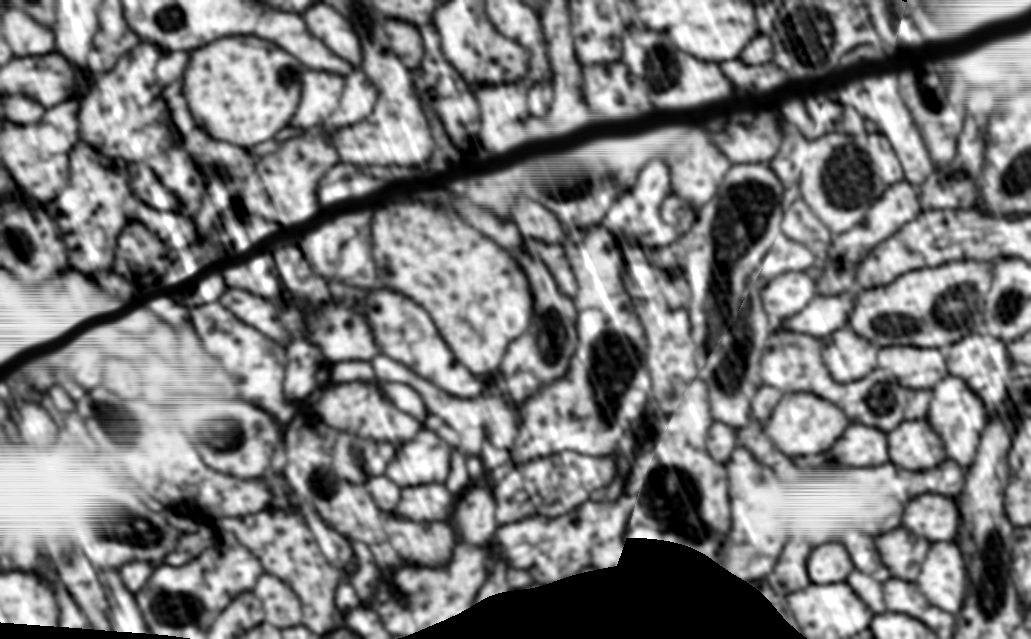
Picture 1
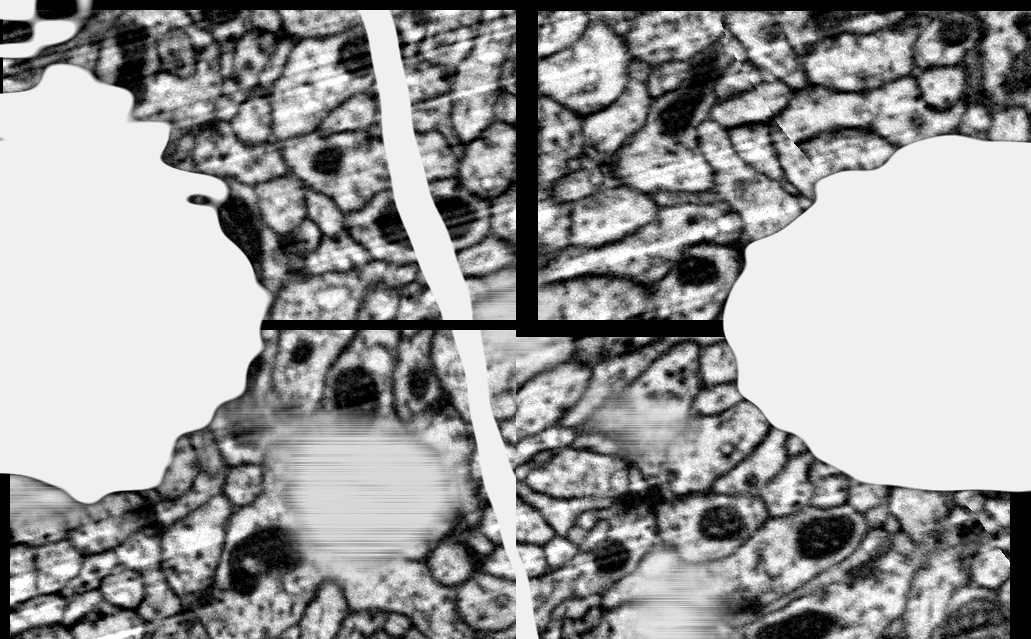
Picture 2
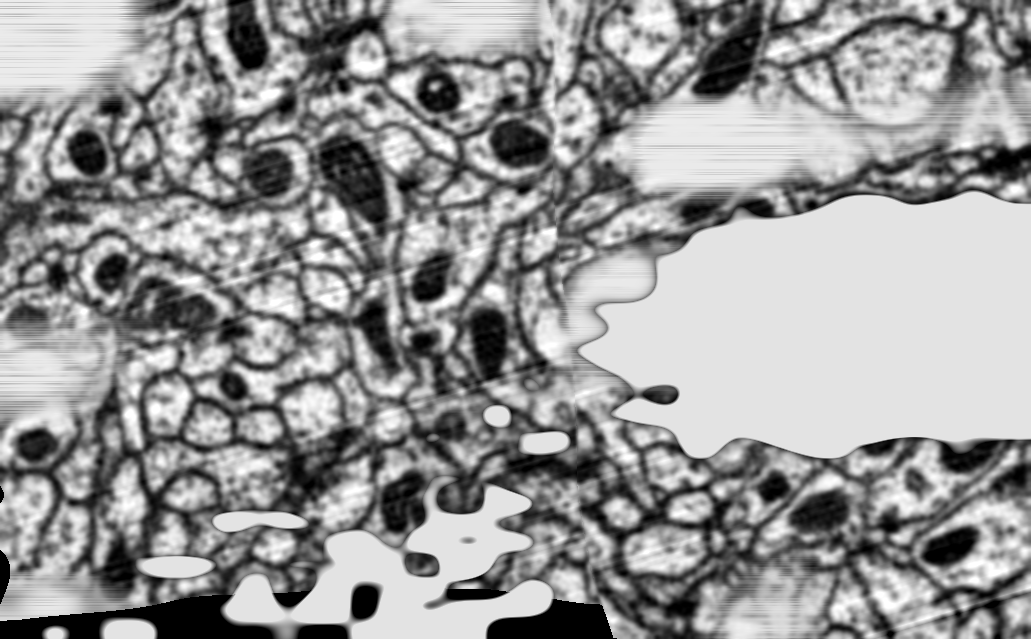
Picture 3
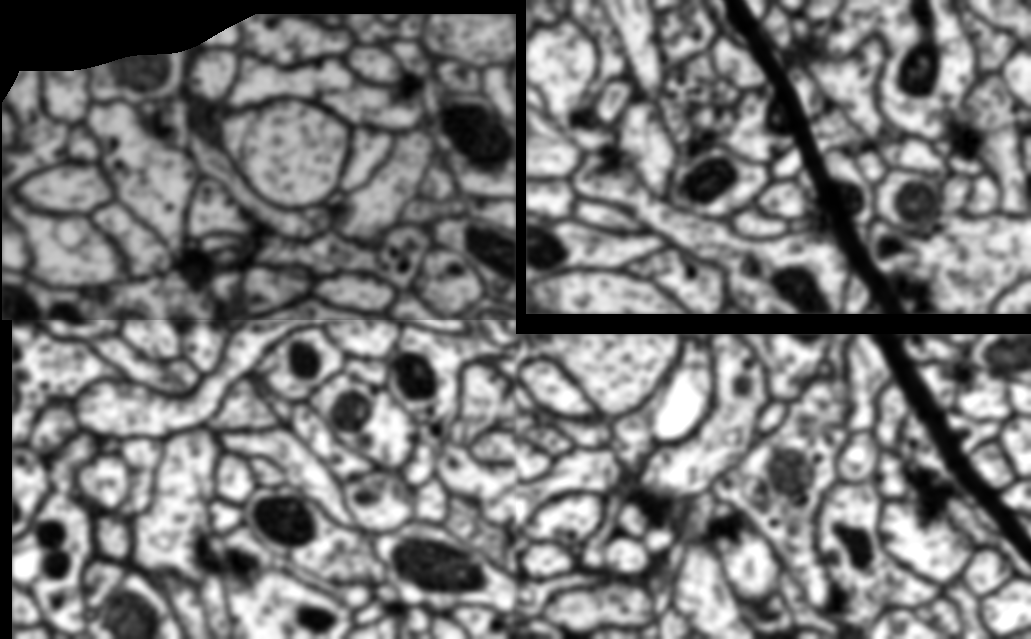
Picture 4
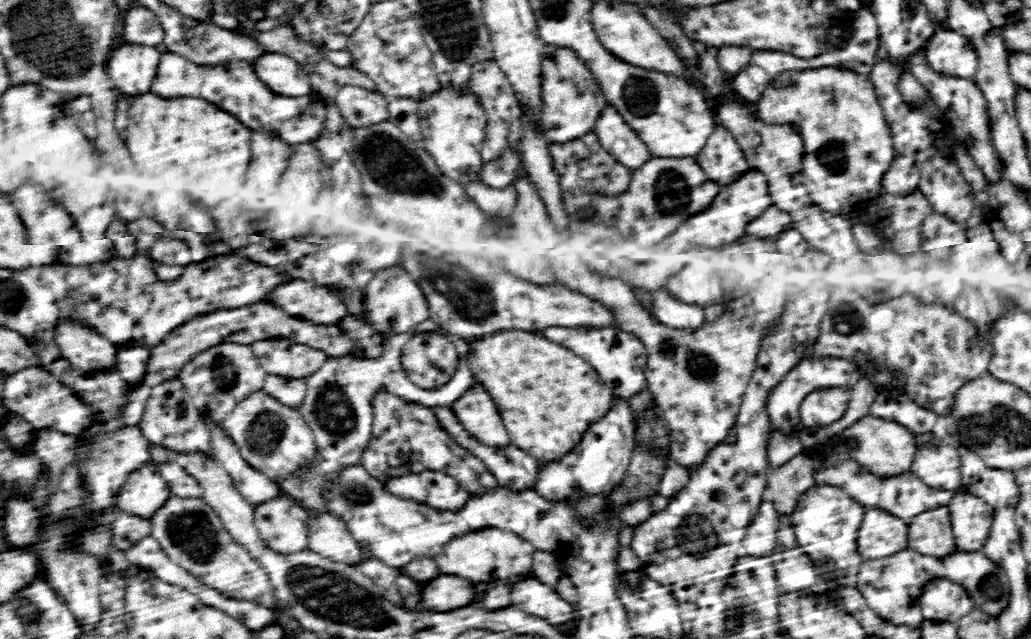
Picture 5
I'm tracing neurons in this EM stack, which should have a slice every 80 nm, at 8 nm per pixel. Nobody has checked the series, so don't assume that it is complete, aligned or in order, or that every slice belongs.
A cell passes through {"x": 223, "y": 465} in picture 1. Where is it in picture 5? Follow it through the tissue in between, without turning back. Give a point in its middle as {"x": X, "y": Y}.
{"x": 284, "y": 523}

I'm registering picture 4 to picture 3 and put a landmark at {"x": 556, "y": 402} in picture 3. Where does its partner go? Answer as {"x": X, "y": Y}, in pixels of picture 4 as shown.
{"x": 679, "y": 470}

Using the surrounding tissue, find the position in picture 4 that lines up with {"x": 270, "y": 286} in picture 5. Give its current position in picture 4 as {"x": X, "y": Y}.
{"x": 324, "y": 281}

